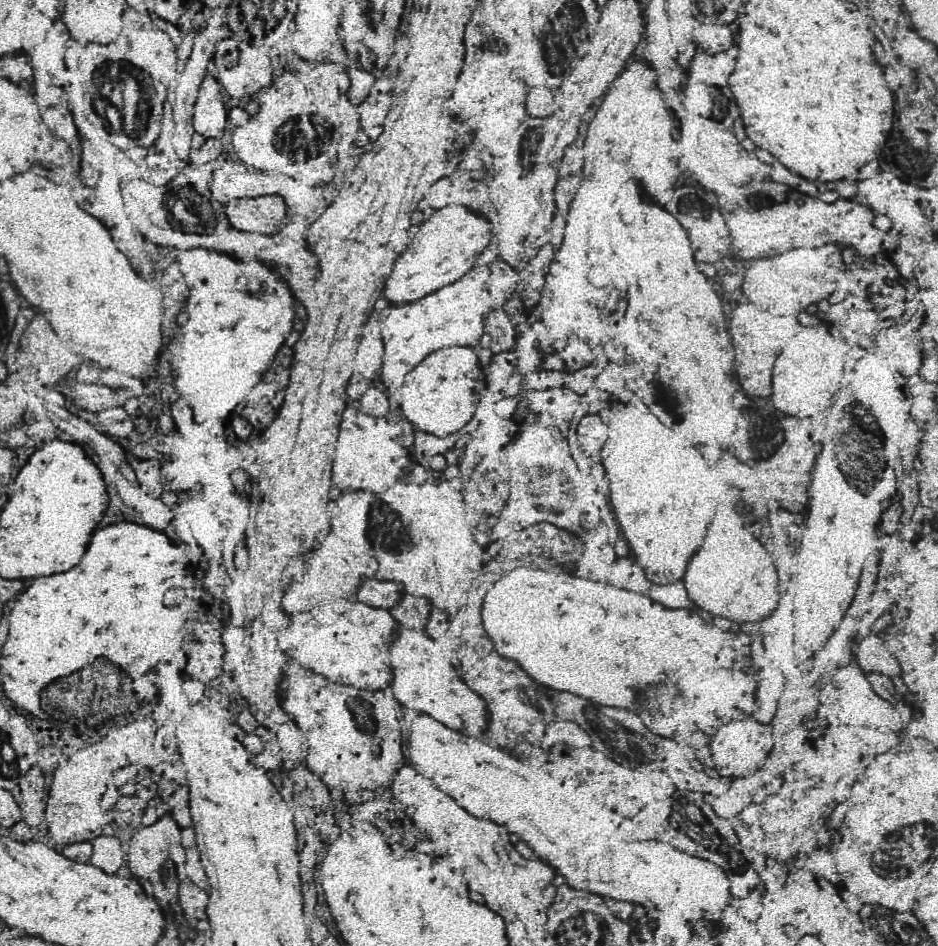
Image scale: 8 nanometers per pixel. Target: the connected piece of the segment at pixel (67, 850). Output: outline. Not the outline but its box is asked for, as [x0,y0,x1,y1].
[62,842,92,862]

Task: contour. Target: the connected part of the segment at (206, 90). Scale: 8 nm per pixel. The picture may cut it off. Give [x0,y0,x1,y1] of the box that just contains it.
[194,76,226,140]

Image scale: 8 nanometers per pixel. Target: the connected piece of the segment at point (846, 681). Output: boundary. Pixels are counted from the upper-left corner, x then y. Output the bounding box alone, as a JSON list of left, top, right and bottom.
[830,666,902,734]

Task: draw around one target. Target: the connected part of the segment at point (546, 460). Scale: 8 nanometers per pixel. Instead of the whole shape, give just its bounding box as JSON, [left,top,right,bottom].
[490,386,584,540]

